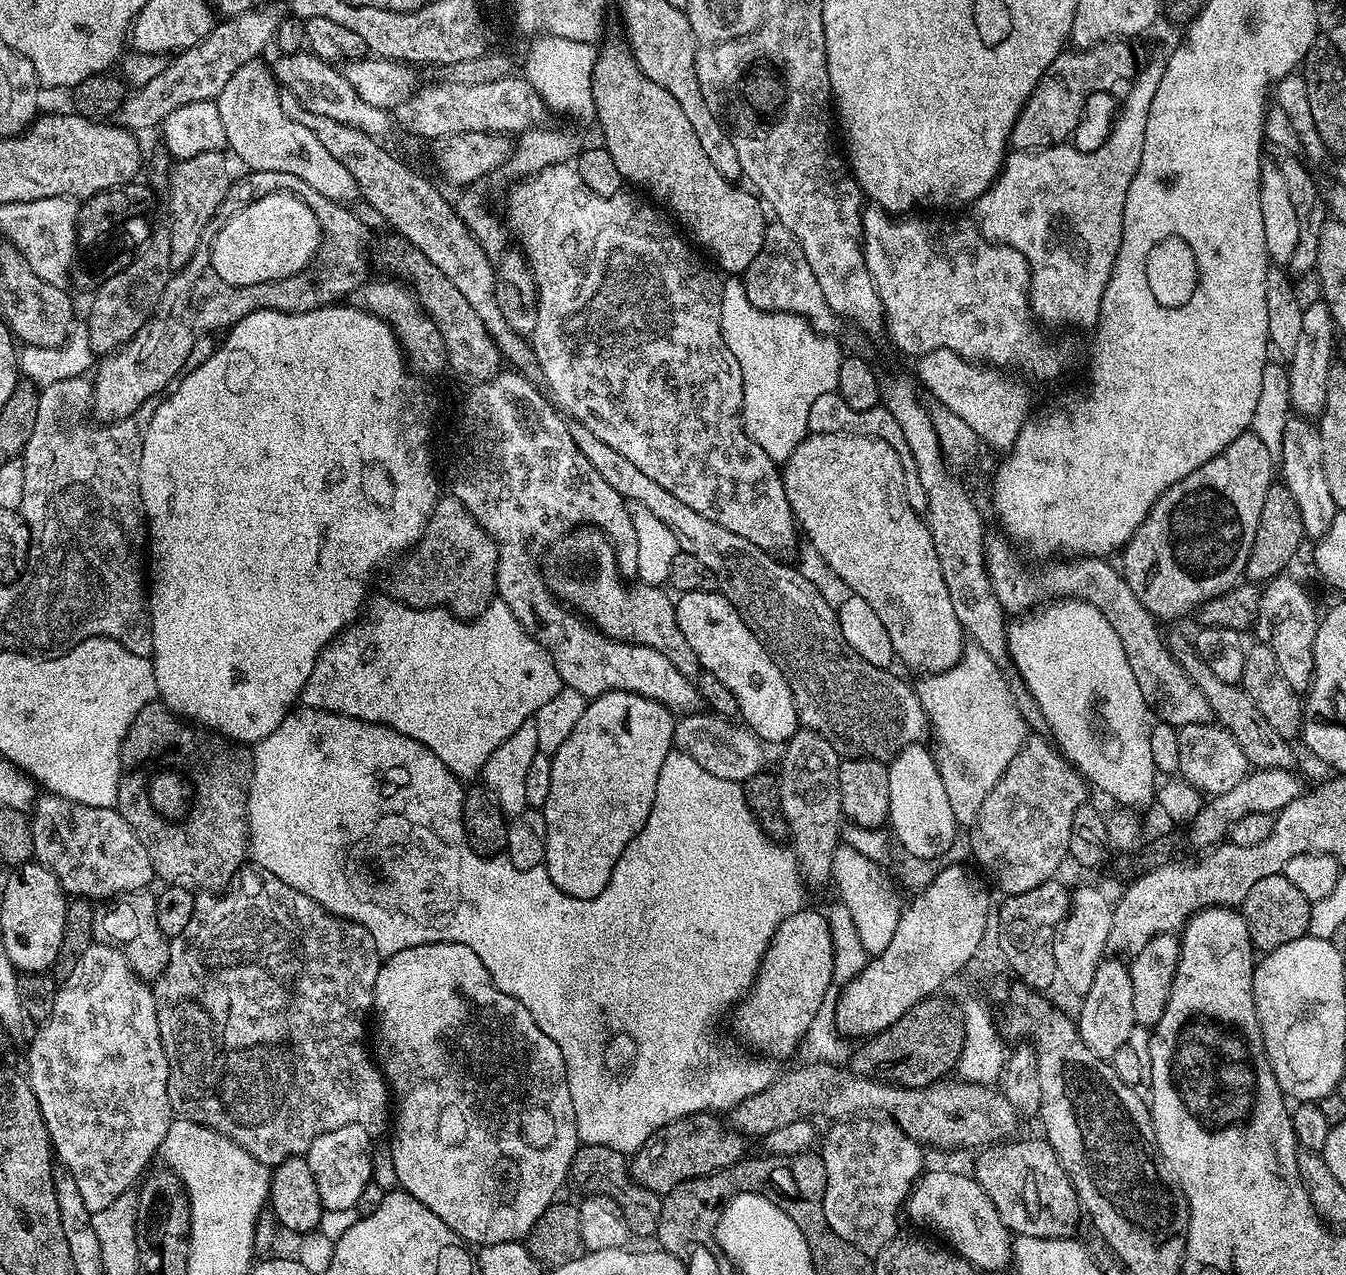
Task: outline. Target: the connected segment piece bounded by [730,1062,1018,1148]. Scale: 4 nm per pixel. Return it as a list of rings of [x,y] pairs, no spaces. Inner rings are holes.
[[[832,1062],[807,1063],[785,1076],[777,1075],[769,1088],[738,1102],[730,1112],[731,1128],[745,1138],[762,1138],[789,1122],[816,1116],[825,1116],[828,1122],[843,1122],[869,1114],[883,1114],[895,1120],[910,1138],[925,1145],[933,1144],[936,1148],[948,1148],[960,1143],[983,1145],[984,1128],[988,1131],[989,1141],[1003,1141],[1004,1128],[1012,1128],[1018,1121],[1014,1106],[1010,1106],[1003,1092],[992,1086],[983,1088],[937,1082],[925,1088],[900,1088],[882,1080],[857,1078],[847,1067]]]

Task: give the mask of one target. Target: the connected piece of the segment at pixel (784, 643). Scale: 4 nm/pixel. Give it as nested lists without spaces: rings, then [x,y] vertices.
[[[572,422],[569,423],[568,429],[570,430],[570,438],[574,438],[578,450],[582,450],[582,454],[586,454],[590,466],[594,466],[594,470],[598,470],[598,474],[602,474],[602,478],[606,478],[606,482],[610,482],[610,486],[614,486],[614,490],[618,490],[618,494],[622,494],[625,501],[638,506],[646,506],[646,510],[650,510],[650,514],[655,514],[661,522],[666,522],[666,526],[670,526],[670,530],[674,530],[674,538],[678,542],[680,551],[686,554],[694,554],[706,566],[710,566],[710,570],[714,570],[714,574],[720,583],[719,591],[736,607],[738,614],[746,622],[746,626],[750,626],[750,630],[758,638],[758,642],[762,642],[764,649],[771,654],[773,662],[778,666],[778,670],[782,670],[782,674],[788,679],[788,685],[796,703],[796,714],[799,723],[803,727],[810,729],[811,732],[817,732],[826,742],[830,742],[830,746],[834,748],[840,757],[850,760],[857,760],[860,756],[870,756],[874,760],[888,762],[891,761],[897,752],[902,752],[906,745],[919,744],[925,739],[924,735],[929,735],[928,716],[924,712],[922,702],[916,696],[915,687],[911,683],[907,684],[902,677],[895,676],[895,671],[879,668],[878,666],[870,666],[870,662],[866,662],[866,658],[854,654],[854,650],[842,638],[842,630],[836,617],[836,608],[829,605],[822,594],[791,563],[790,565],[783,564],[780,561],[783,559],[763,552],[758,546],[754,546],[754,542],[750,542],[746,538],[738,538],[738,534],[718,526],[718,522],[710,522],[710,518],[702,518],[702,514],[690,510],[690,506],[686,506],[686,502],[680,501],[679,498],[674,498],[674,494],[670,494],[670,490],[665,490],[664,487],[658,486],[658,482],[654,482],[654,478],[646,478],[646,474],[642,474],[642,470],[638,470],[638,466],[634,466],[634,462],[630,462],[630,458],[622,458],[622,454],[610,450],[610,446],[606,446],[606,442],[602,442],[602,438],[594,438],[594,434],[590,434],[590,430],[586,430],[586,426]]]

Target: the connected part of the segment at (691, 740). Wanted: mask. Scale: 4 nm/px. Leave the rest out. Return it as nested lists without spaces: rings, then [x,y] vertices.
[[[710,712],[681,715],[674,723],[673,745],[679,751],[690,754],[694,762],[714,778],[742,784],[753,774],[763,771],[766,748],[763,741],[757,739],[745,725],[734,723],[727,717]]]

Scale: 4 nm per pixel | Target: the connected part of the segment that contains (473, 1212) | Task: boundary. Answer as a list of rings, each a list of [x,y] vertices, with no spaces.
[[[450,942],[410,946],[387,957],[381,963],[378,978],[374,982],[372,1012],[374,1020],[376,1016],[376,1032],[384,1043],[384,1061],[381,1059],[378,1067],[384,1073],[391,1099],[394,1101],[390,1147],[399,1187],[418,1198],[422,1206],[438,1214],[438,1218],[442,1218],[442,1222],[446,1222],[446,1226],[450,1226],[450,1230],[454,1230],[454,1234],[458,1234],[469,1245],[523,1241],[534,1222],[538,1222],[538,1218],[542,1218],[544,1211],[559,1197],[556,1195],[559,1194],[560,1187],[569,1183],[568,1171],[574,1162],[574,1154],[581,1146],[574,1118],[574,1102],[570,1098],[568,1071],[566,1062],[562,1062],[562,1050],[558,1050],[558,1042],[538,1030],[538,1022],[530,1018],[530,1010],[526,1010],[520,1000],[510,994],[502,994],[502,990],[493,986],[486,966],[482,966],[482,958],[478,958],[478,954],[470,950],[470,946]]]

